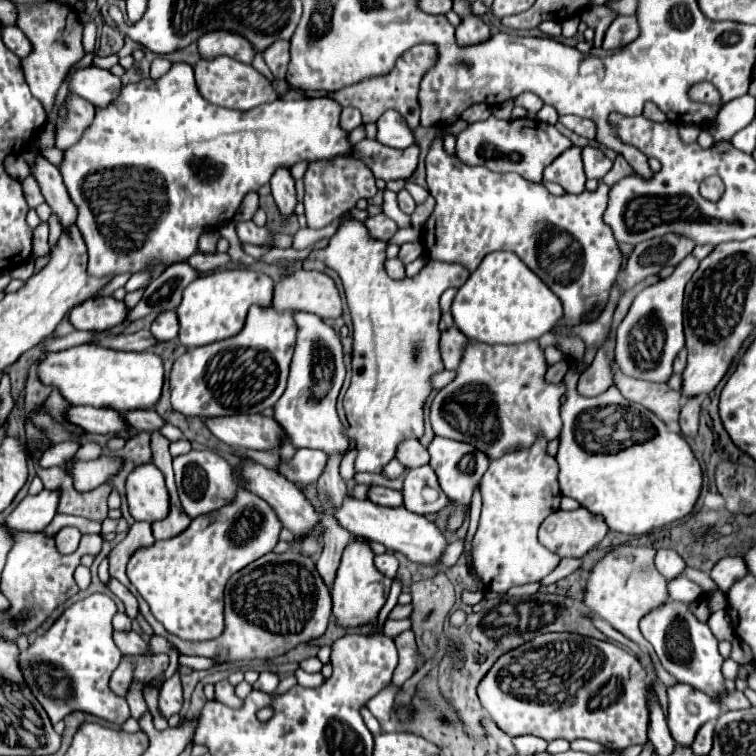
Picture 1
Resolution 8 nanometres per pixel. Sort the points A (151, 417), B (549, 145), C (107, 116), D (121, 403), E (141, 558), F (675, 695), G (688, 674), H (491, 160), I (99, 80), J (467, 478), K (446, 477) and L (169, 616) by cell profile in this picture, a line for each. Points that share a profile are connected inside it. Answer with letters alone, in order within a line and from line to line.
A
B H
C
D
E L
F
G
I
J K

